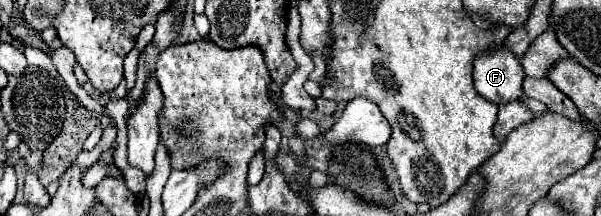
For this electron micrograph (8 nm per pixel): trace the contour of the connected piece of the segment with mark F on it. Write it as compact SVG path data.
M498 46L492 54L474 62L474 88L492 104L506 104L522 98L524 72L520 60Z

